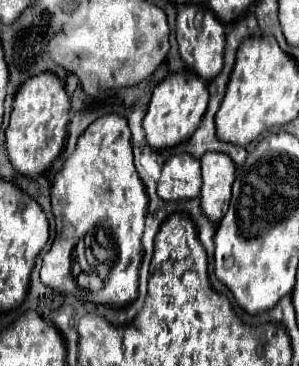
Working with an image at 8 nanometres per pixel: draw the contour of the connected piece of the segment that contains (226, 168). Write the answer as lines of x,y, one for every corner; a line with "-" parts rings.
206,152
200,158
200,164
202,164
202,192
200,192
202,212
212,222
220,222
222,216
226,214
232,196
236,166
230,160
230,156
222,152

